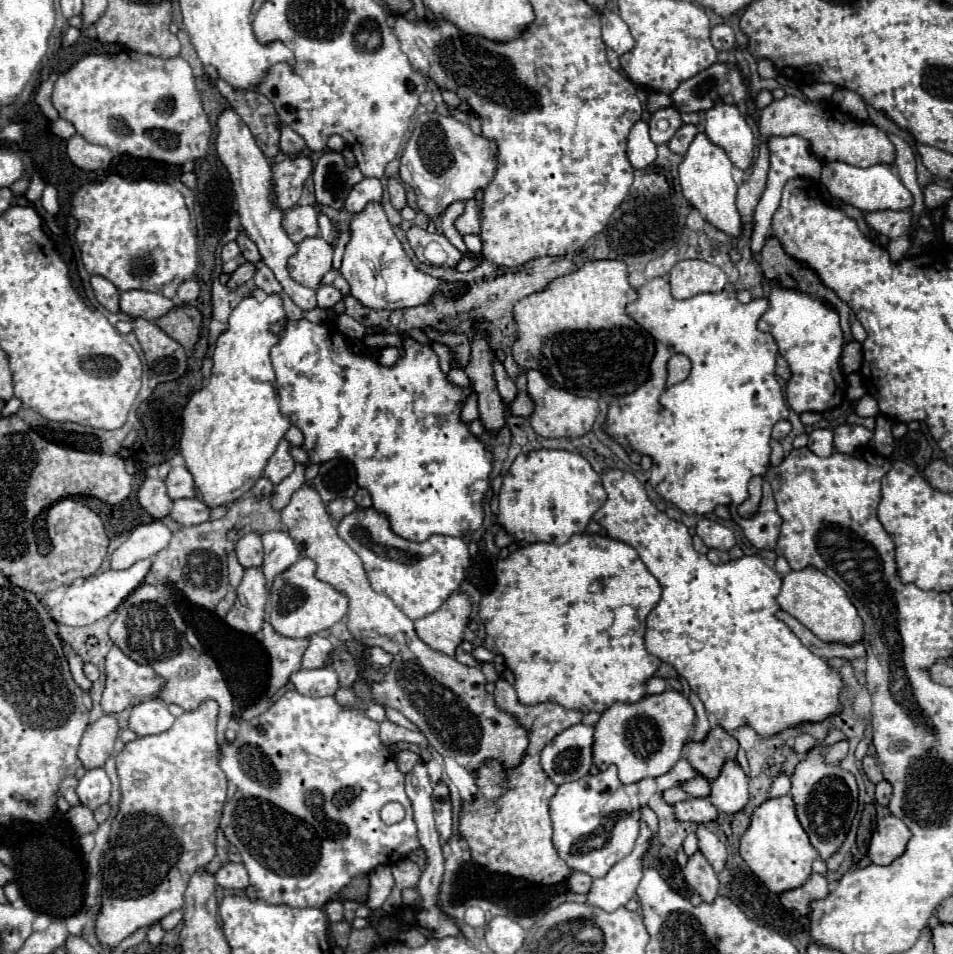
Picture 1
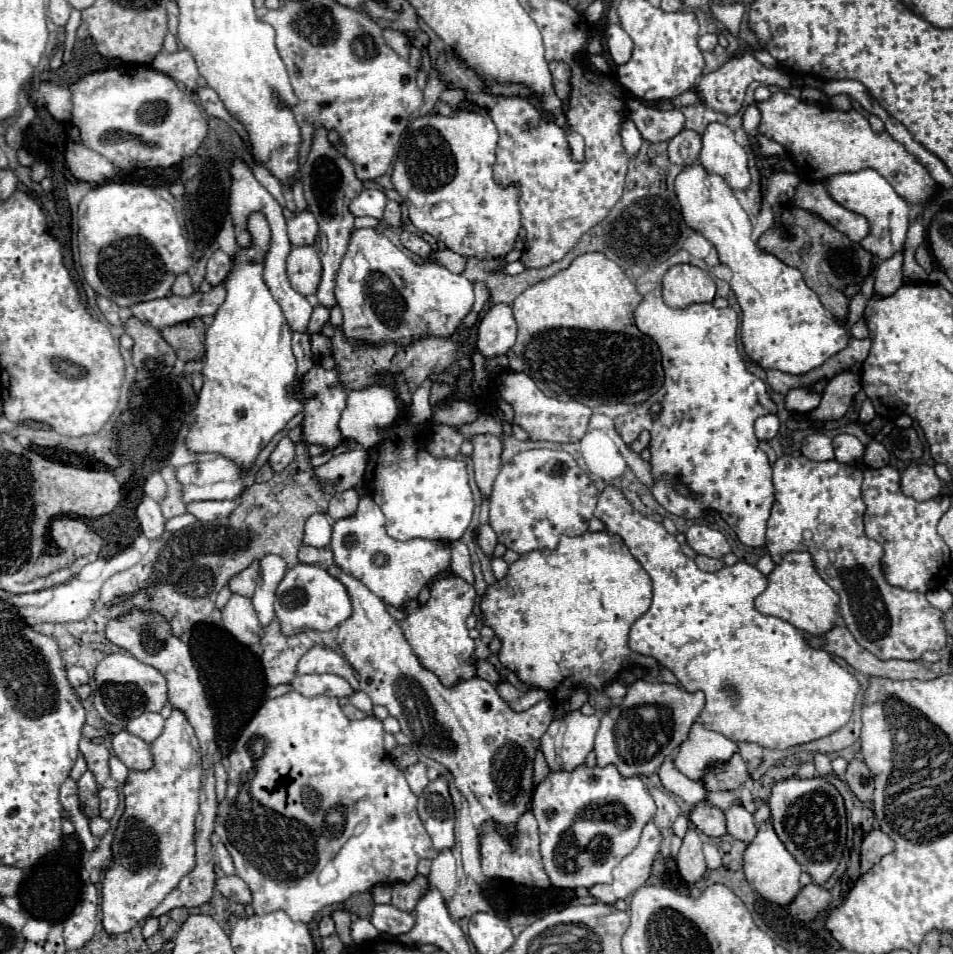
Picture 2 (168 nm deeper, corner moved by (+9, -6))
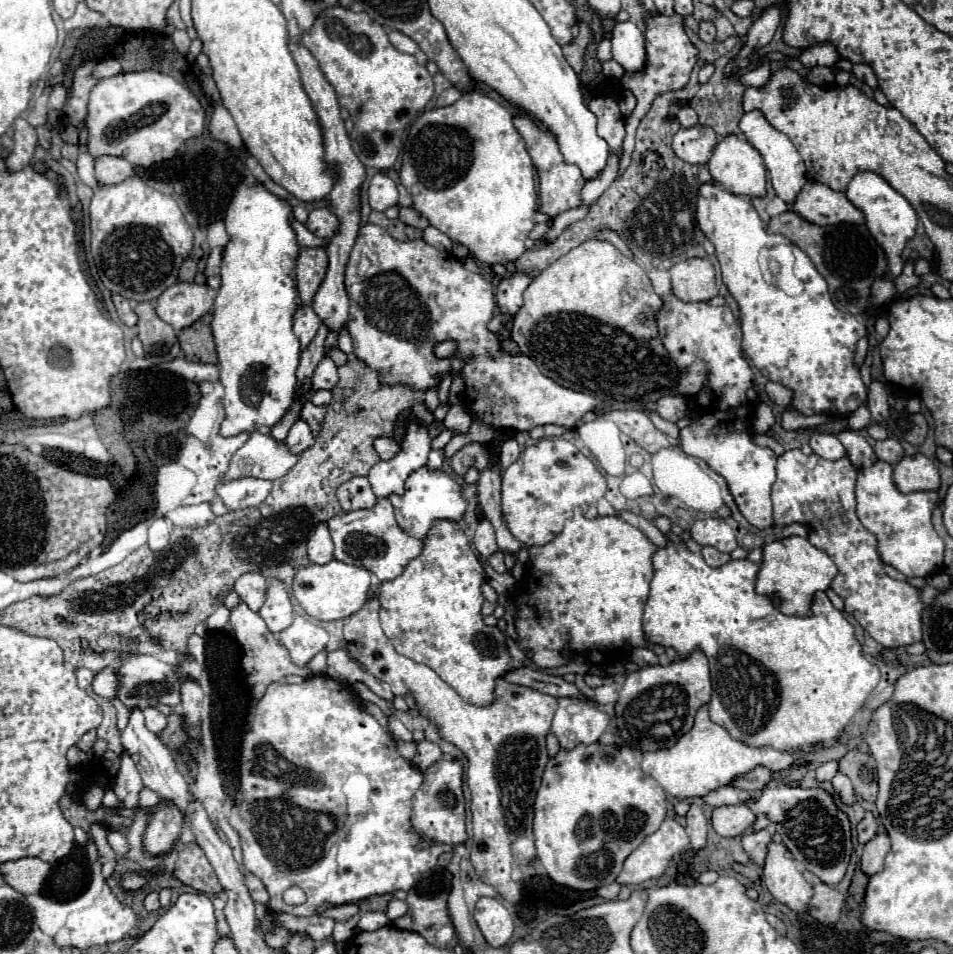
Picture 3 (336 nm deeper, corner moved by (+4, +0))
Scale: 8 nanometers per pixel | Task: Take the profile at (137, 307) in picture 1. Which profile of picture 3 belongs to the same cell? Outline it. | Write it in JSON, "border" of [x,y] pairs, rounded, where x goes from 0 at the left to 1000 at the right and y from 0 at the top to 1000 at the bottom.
{"border":[[[185,296],[164,314],[164,327],[172,338],[189,348],[214,331],[222,323],[225,312],[227,304],[218,302],[216,298],[210,300],[204,296]]]}

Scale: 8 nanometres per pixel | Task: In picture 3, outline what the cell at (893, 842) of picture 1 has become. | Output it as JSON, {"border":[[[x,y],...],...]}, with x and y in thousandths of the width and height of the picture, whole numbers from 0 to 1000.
{"border":[[[921,874],[917,881],[913,881],[909,887],[907,887],[907,893],[905,893],[905,914],[909,918],[917,918],[919,914],[923,914],[928,910],[928,897],[932,895],[934,891],[934,878],[930,874]]]}

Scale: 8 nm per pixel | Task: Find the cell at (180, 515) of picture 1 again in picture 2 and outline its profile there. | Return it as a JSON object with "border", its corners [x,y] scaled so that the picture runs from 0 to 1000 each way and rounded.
{"border":[[[219,524],[219,526],[200,526],[196,528],[196,537],[203,539],[207,545],[217,547],[217,545],[228,545],[240,541],[249,530],[249,524]]]}

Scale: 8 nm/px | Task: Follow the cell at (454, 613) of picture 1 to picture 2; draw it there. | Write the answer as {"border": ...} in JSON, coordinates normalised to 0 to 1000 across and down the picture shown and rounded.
{"border":[[[473,602],[471,606],[463,606],[452,616],[450,631],[442,637],[438,631],[425,633],[425,650],[421,654],[425,669],[429,671],[435,688],[440,694],[456,704],[467,719],[477,717],[480,713],[496,711],[498,709],[498,696],[496,696],[496,679],[498,673],[492,669],[490,662],[490,646],[496,642],[498,635],[498,616],[490,612],[486,606]]]}

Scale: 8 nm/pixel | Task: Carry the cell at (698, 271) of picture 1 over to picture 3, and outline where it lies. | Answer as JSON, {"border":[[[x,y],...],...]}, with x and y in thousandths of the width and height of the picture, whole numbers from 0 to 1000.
{"border":[[[724,270],[711,275],[703,281],[705,306],[716,317],[743,317],[753,310],[753,300],[749,296],[749,279],[745,273]]]}

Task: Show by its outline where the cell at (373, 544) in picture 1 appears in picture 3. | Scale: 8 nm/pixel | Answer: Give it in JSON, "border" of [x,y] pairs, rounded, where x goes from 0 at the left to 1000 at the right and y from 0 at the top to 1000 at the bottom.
{"border":[[[399,522],[392,532],[361,537],[344,545],[344,553],[350,568],[350,585],[363,591],[380,593],[392,600],[399,608],[411,608],[420,604],[426,591],[437,585],[443,577],[443,566],[428,562],[413,543],[413,532],[409,524]]]}

